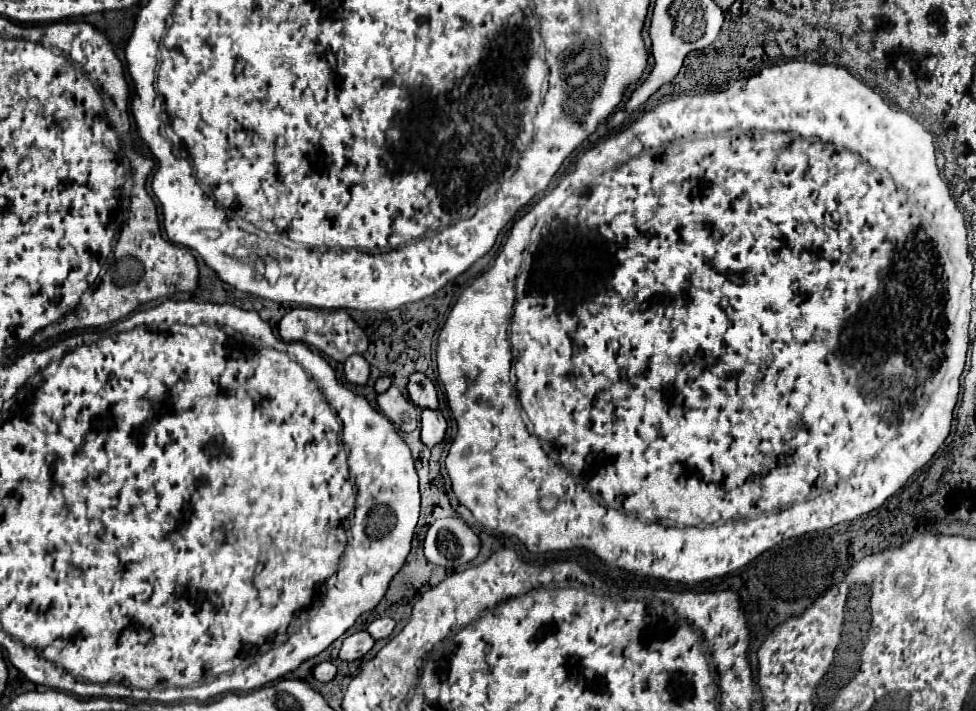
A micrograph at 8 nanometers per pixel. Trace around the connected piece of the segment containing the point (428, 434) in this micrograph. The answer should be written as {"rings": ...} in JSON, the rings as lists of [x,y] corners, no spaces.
{"rings":[[[424,409],[422,411],[422,431],[420,431],[422,443],[428,447],[434,447],[434,445],[442,443],[444,435],[446,435],[446,421],[444,421],[442,413]]]}

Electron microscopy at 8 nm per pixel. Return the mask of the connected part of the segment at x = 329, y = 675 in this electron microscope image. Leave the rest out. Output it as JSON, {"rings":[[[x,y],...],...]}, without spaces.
{"rings":[[[320,663],[316,669],[314,669],[314,677],[318,681],[332,681],[336,675],[336,665],[332,663]]]}

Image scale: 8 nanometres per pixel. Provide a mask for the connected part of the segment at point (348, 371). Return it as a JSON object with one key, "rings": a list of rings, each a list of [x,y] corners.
{"rings":[[[352,355],[344,363],[344,375],[352,385],[366,385],[370,377],[370,365],[362,355]]]}

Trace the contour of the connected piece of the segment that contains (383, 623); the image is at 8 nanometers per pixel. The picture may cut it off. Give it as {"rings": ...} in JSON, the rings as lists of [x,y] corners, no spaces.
{"rings":[[[380,617],[380,619],[374,619],[374,621],[368,625],[368,633],[370,633],[374,639],[386,639],[386,637],[392,633],[394,625],[396,625],[394,619]]]}

